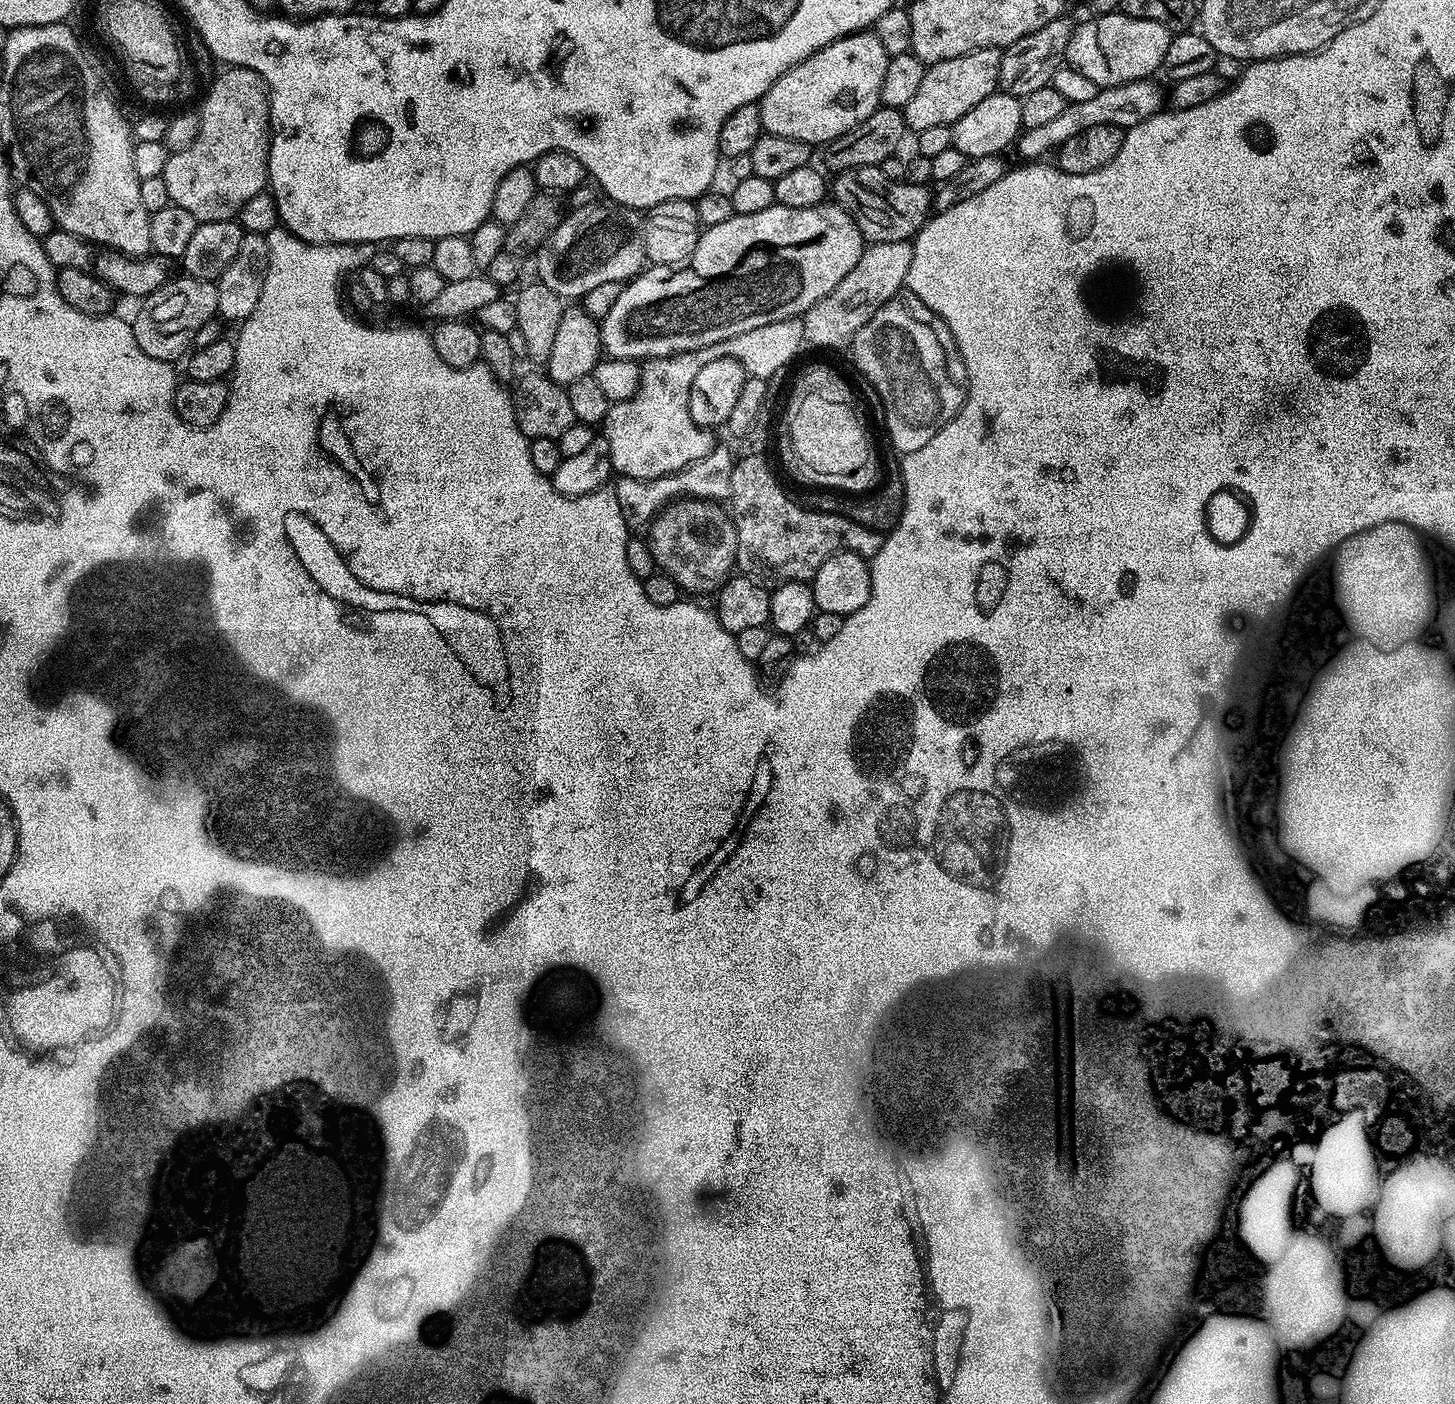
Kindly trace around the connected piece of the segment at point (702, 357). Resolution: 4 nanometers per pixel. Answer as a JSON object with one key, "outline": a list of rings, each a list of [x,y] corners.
{"outline":[[[791,316],[766,326],[754,326],[754,330],[734,334],[734,338],[719,340],[714,346],[706,346],[702,350],[647,361],[643,365],[640,388],[634,398],[615,401],[602,423],[602,438],[610,442],[613,473],[630,479],[658,479],[659,476],[682,470],[711,451],[713,433],[709,429],[699,428],[690,418],[688,409],[690,386],[694,386],[698,370],[702,370],[706,362],[729,356],[742,365],[748,376],[771,381],[772,375],[782,371],[805,344],[803,319]]]}

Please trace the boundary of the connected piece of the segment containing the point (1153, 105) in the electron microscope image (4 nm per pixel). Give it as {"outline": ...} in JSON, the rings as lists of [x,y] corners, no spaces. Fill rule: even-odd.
{"outline":[[[1151,79],[1135,80],[1126,82],[1122,86],[1110,86],[1093,91],[1086,102],[1065,103],[1062,114],[1057,114],[1053,120],[1046,122],[1043,126],[1034,126],[1033,128],[1024,128],[1020,135],[1016,137],[1014,152],[1021,156],[1021,161],[1036,162],[1047,154],[1055,153],[1066,138],[1074,138],[1074,134],[1082,134],[1090,126],[1114,126],[1121,130],[1127,130],[1138,126],[1138,122],[1146,118],[1157,115],[1161,111],[1164,96],[1162,88],[1152,84]]]}

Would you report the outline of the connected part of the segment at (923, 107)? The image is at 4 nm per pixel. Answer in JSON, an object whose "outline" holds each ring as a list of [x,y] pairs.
{"outline":[[[979,48],[958,54],[958,58],[946,58],[937,64],[927,65],[918,90],[902,109],[905,129],[917,133],[930,126],[953,124],[962,118],[962,114],[966,114],[966,110],[974,110],[982,98],[997,91],[1000,82],[1000,54],[1001,49],[998,48]]]}

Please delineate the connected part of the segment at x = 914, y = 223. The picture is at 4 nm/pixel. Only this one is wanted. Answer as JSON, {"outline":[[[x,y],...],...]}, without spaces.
{"outline":[[[878,166],[845,168],[837,171],[835,176],[836,181],[833,179],[830,184],[831,199],[848,211],[869,241],[877,244],[911,241],[924,227],[930,212],[930,192],[925,185],[889,182]]]}

